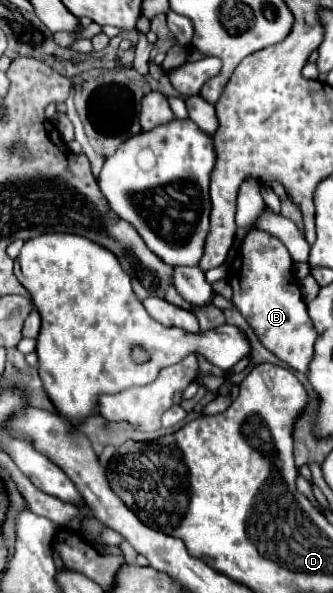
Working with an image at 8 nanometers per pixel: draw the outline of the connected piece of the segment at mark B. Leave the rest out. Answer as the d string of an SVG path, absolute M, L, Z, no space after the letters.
M250 231L241 244L241 258L237 258L229 272L229 282L235 284L233 304L255 330L261 344L293 370L307 372L315 356L317 330L307 314L299 284L293 276L293 260L283 252L279 238L267 238Z

